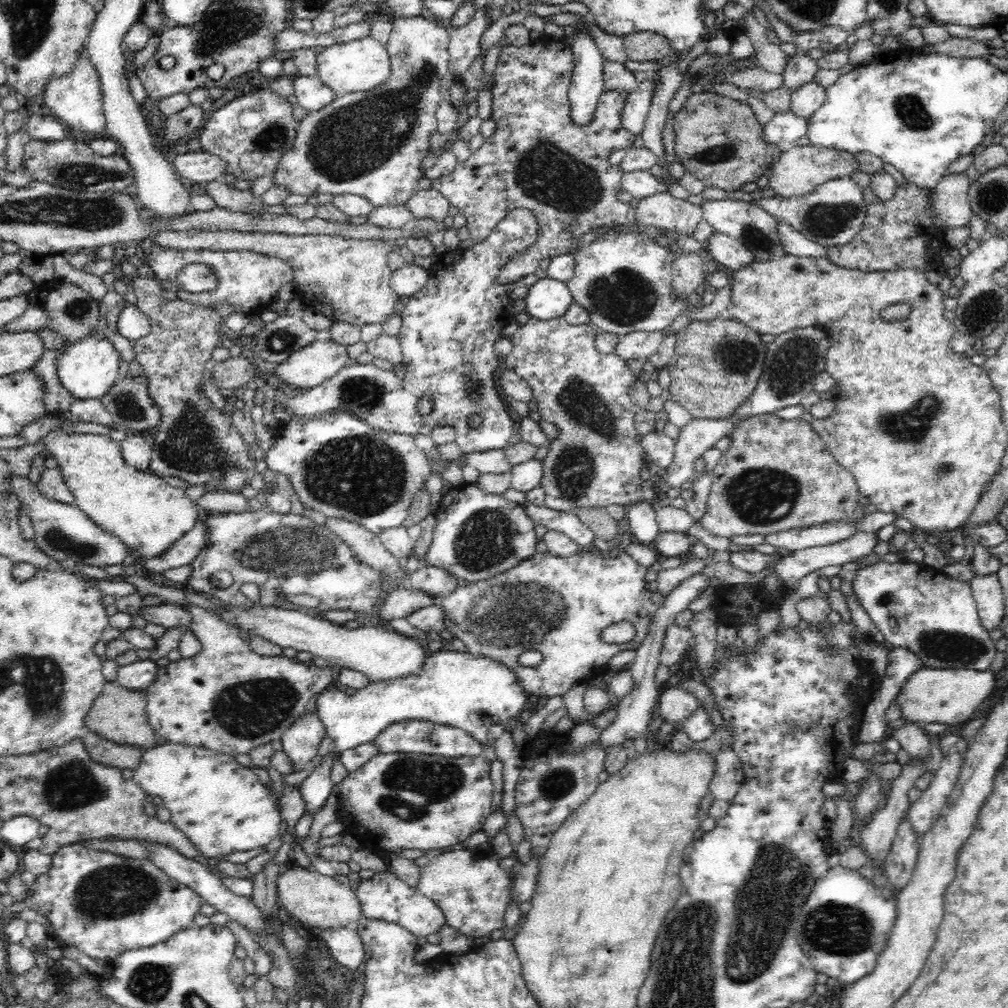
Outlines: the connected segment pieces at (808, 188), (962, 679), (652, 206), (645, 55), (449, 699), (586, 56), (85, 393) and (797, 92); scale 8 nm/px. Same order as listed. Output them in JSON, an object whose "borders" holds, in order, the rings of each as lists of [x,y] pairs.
{"borders":[[[[810,144],[809,146],[798,146],[786,148],[782,151],[778,162],[769,171],[769,190],[772,190],[776,197],[796,199],[807,196],[816,190],[818,186],[829,182],[831,179],[851,177],[858,171],[859,163],[854,155],[848,151],[834,150],[830,147],[820,147]]],[[[922,667],[903,684],[895,701],[907,723],[955,725],[970,721],[970,716],[992,694],[996,678],[991,670],[941,669]]],[[[668,192],[642,199],[637,206],[636,222],[657,228],[674,230],[678,235],[692,236],[696,226],[703,219],[700,205],[687,200],[678,200]]],[[[634,31],[623,37],[627,58],[636,62],[652,62],[666,58],[670,54],[671,43],[650,31]]],[[[448,647],[424,659],[418,672],[367,684],[357,690],[354,696],[344,696],[344,692],[336,687],[328,688],[313,698],[310,707],[321,716],[327,736],[334,740],[335,746],[298,785],[302,793],[303,812],[308,811],[313,817],[330,796],[333,785],[330,773],[340,758],[334,752],[342,754],[349,748],[371,742],[392,723],[406,719],[428,719],[430,722],[460,728],[484,746],[492,726],[510,725],[533,700],[532,696],[527,696],[519,688],[514,673],[504,665],[498,665],[483,656],[456,652]]],[[[575,28],[571,33],[575,67],[569,88],[570,104],[573,104],[574,123],[588,123],[592,118],[598,96],[605,89],[603,87],[603,66],[605,58],[599,51],[594,38]]],[[[90,334],[78,342],[65,347],[62,354],[55,359],[56,376],[63,389],[75,399],[102,398],[118,380],[120,352],[107,339],[98,339]]],[[[815,81],[802,83],[791,91],[790,111],[809,120],[826,98],[825,88]]]]}

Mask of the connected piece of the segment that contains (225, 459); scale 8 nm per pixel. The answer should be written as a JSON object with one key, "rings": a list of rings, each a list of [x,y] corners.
{"rings":[[[146,272],[137,273],[131,279],[129,290],[136,295],[138,309],[150,319],[150,332],[132,345],[135,359],[148,375],[151,396],[160,405],[162,414],[161,424],[149,435],[153,449],[148,472],[177,476],[189,486],[205,484],[205,492],[239,492],[254,478],[258,468],[251,458],[252,449],[232,425],[233,410],[216,410],[205,393],[200,393],[204,366],[218,346],[218,330],[235,311],[234,306],[219,302],[210,308],[178,298],[165,300],[158,280]]]}

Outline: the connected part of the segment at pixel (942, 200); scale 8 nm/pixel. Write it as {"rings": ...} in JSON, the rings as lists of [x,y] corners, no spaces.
{"rings":[[[954,174],[944,176],[935,188],[931,189],[934,195],[934,206],[938,214],[945,221],[946,228],[961,228],[969,226],[973,212],[968,198],[971,181],[964,175]]]}

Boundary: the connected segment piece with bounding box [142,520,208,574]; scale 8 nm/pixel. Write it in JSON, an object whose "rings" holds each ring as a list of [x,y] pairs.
{"rings":[[[197,520],[196,524],[182,538],[162,556],[158,556],[157,560],[144,561],[143,567],[154,574],[164,574],[170,568],[178,568],[184,564],[191,564],[196,555],[207,544],[207,526],[205,522]]]}

